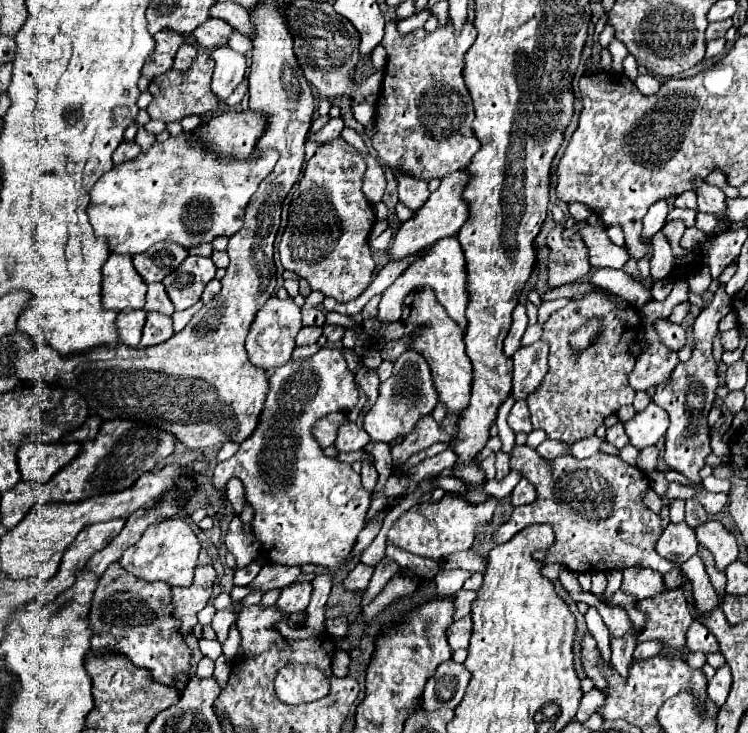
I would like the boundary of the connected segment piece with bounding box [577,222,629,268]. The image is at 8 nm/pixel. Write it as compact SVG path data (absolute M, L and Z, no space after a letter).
M579 222L577 224L577 232L581 234L581 238L585 240L587 248L589 248L589 260L591 260L591 266L593 268L603 268L603 266L609 266L609 268L623 268L623 264L627 262L629 254L625 252L625 248L619 248L615 246L607 234L605 234L605 228L601 226L589 226L587 222Z

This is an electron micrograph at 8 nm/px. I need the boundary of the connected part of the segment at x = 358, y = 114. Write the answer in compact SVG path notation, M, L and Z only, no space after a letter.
M353 102L353 116L363 124L363 126L369 126L373 122L373 112L375 112L375 106L363 102Z

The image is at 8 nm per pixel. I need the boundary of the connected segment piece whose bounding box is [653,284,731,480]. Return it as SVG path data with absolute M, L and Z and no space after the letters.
M721 284L715 292L715 298L711 304L703 308L699 318L693 324L693 340L695 348L687 362L679 362L673 370L673 376L669 382L659 384L657 392L653 396L653 402L667 410L669 414L669 428L667 428L667 442L665 442L665 462L673 470L681 472L689 480L701 480L699 470L705 466L705 456L711 454L709 446L709 426L707 426L707 414L713 408L715 390L717 390L717 364L711 356L711 342L717 334L717 324L723 316L731 312L731 296L725 292L725 286Z

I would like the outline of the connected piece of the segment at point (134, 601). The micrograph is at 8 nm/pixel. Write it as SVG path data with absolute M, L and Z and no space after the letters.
M113 562L105 578L99 580L87 620L93 632L93 650L121 652L135 666L147 668L161 684L173 684L177 672L189 672L191 652L177 628L177 620L171 616L171 588L165 582L143 582L119 568L119 562Z

